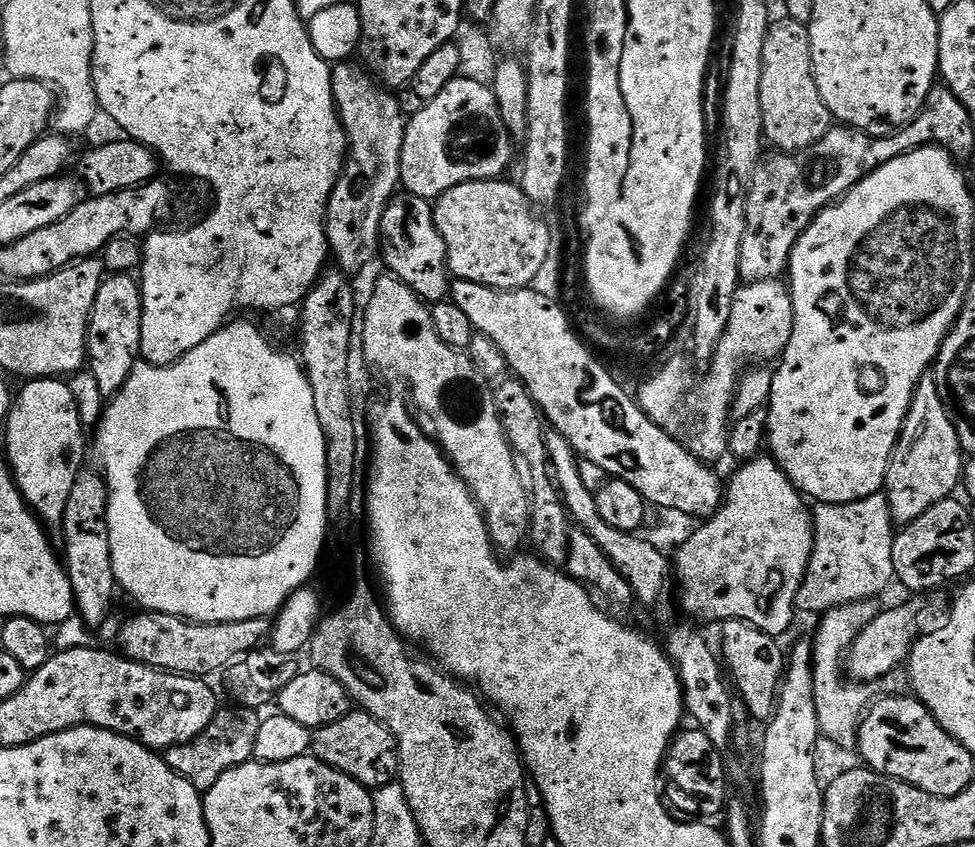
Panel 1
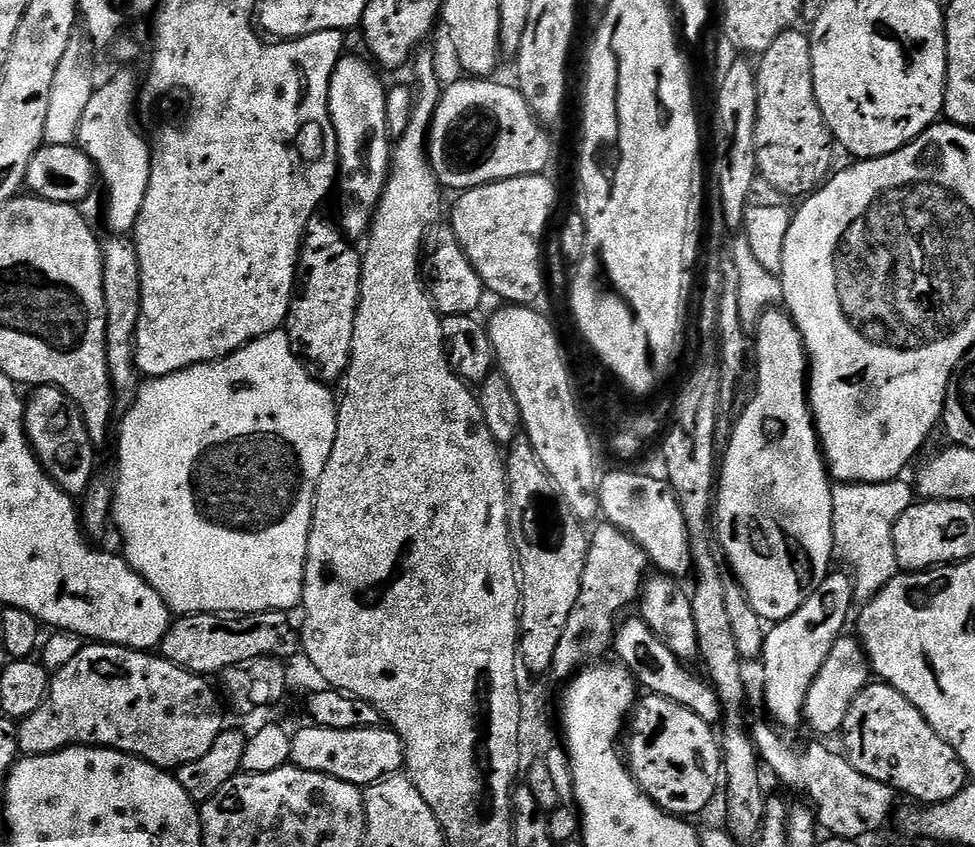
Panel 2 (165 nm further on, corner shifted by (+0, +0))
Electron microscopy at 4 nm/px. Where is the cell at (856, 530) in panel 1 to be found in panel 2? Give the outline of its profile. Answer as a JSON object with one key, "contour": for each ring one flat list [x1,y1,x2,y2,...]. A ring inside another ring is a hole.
{"contour":[[897,478,886,483,837,483,832,491,832,525,837,555,852,569,859,599,873,598,898,574,893,529,898,518,915,501,913,485]]}

